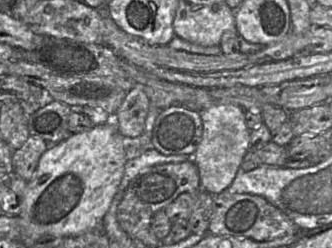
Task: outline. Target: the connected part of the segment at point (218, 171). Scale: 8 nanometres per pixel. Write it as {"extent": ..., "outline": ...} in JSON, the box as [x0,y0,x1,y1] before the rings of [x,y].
{"extent":[192,104,250,195],"outline":[[[218,104],[199,112],[203,133],[201,141],[192,156],[199,171],[200,188],[217,195],[233,182],[244,155],[250,149],[250,130],[245,120],[245,110],[235,104]]]}

